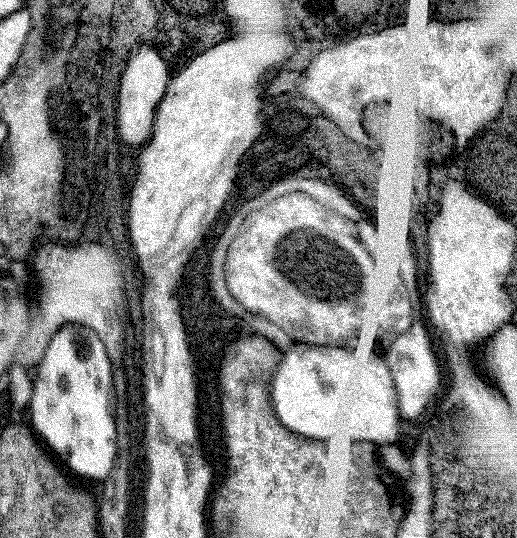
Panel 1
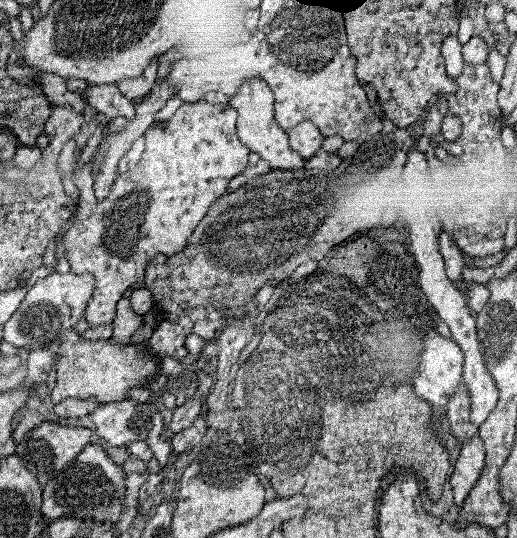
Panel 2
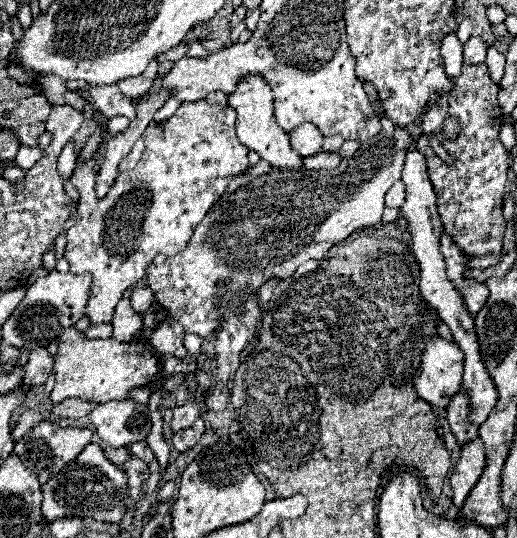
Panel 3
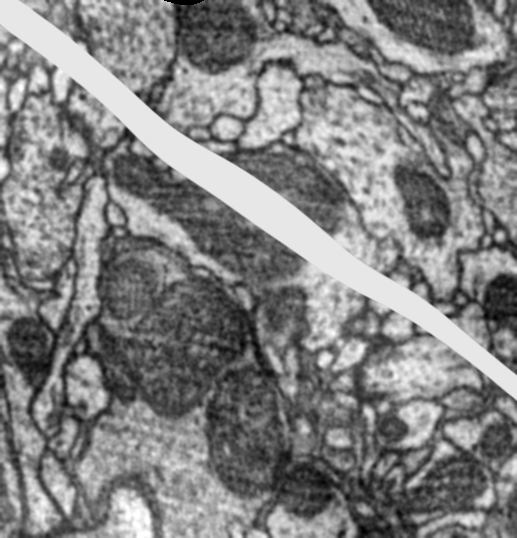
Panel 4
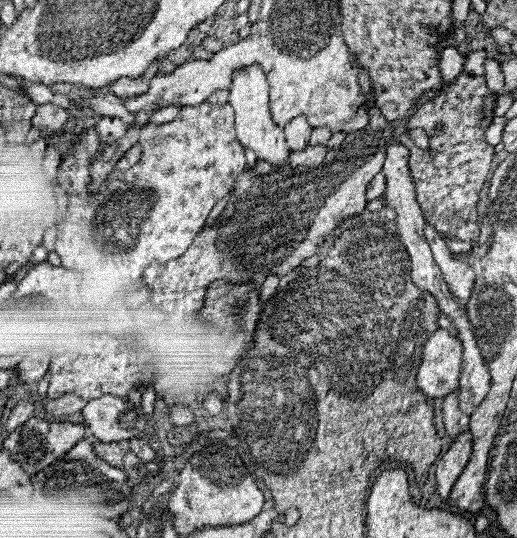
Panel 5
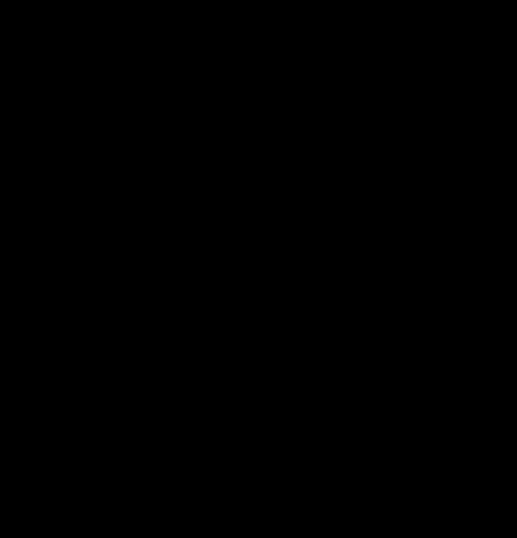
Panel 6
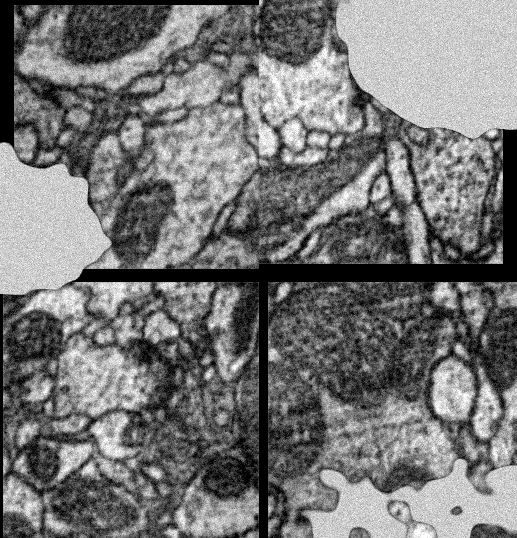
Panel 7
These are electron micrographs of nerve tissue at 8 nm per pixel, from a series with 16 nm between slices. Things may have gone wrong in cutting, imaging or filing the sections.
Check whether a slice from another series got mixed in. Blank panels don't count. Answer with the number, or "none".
1

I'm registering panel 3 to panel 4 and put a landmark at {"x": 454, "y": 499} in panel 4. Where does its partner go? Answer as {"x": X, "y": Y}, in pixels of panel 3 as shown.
{"x": 82, "y": 506}

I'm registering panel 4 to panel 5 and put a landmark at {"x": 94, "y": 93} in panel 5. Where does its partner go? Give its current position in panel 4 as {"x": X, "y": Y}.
{"x": 426, "y": 81}

